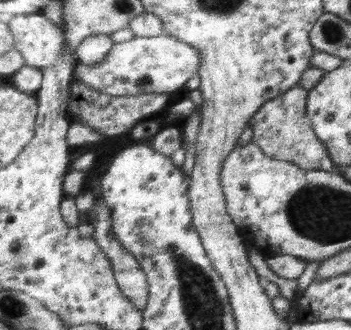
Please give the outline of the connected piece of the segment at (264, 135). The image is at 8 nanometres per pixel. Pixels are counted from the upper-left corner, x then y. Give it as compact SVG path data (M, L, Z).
M301 85L294 86L260 107L258 113L247 124L253 131L251 141L263 148L264 154L272 158L298 163L301 168L334 170L335 162L331 159L323 140L316 137L307 116L307 94L307 88Z

